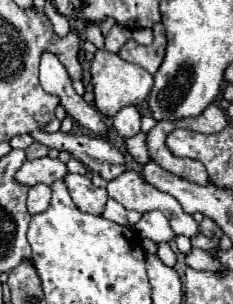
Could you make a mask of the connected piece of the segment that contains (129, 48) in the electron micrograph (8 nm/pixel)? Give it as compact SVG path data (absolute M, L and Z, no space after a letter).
M158 22L154 26L154 42L150 46L140 46L134 40L128 40L124 48L118 52L118 56L126 62L132 62L136 66L142 66L150 74L156 74L160 68L164 56L166 56L166 32L164 26Z

